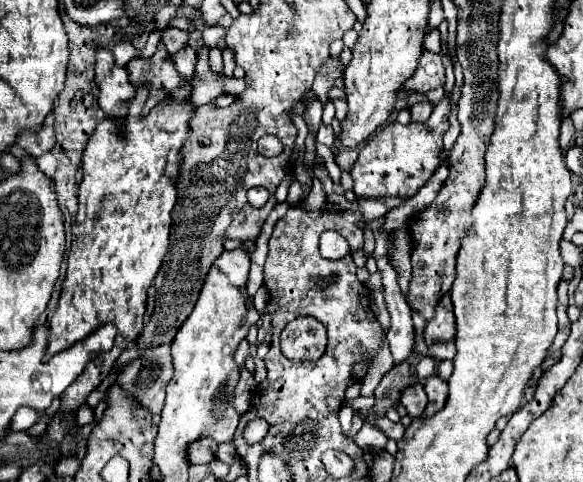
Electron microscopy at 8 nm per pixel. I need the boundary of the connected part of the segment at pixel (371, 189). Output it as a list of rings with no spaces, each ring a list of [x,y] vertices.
[[[444,98],[434,106],[434,112],[424,124],[410,122],[404,126],[392,122],[372,134],[366,140],[366,146],[360,150],[358,160],[354,162],[350,172],[354,178],[354,194],[370,198],[412,198],[440,166],[442,136],[448,130],[448,114],[450,100]]]

